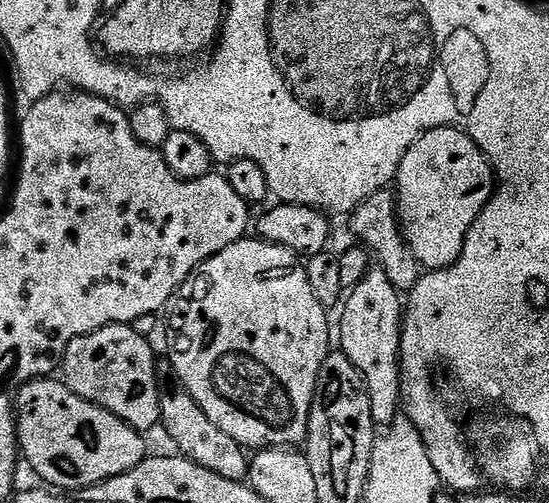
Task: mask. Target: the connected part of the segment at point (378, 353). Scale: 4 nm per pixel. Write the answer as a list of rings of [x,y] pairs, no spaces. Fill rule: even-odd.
[[[379,267],[367,268],[365,275],[345,294],[342,318],[336,321],[340,351],[360,371],[368,387],[375,426],[386,427],[400,413],[402,400],[402,326],[404,301],[400,291]]]

